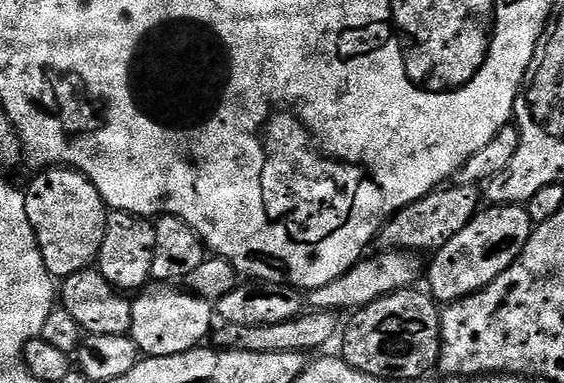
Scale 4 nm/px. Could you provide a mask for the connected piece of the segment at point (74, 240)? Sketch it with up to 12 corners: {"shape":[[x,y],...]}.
{"shape":[[60,165],[25,187],[49,273],[98,260],[109,208],[93,181]]}

